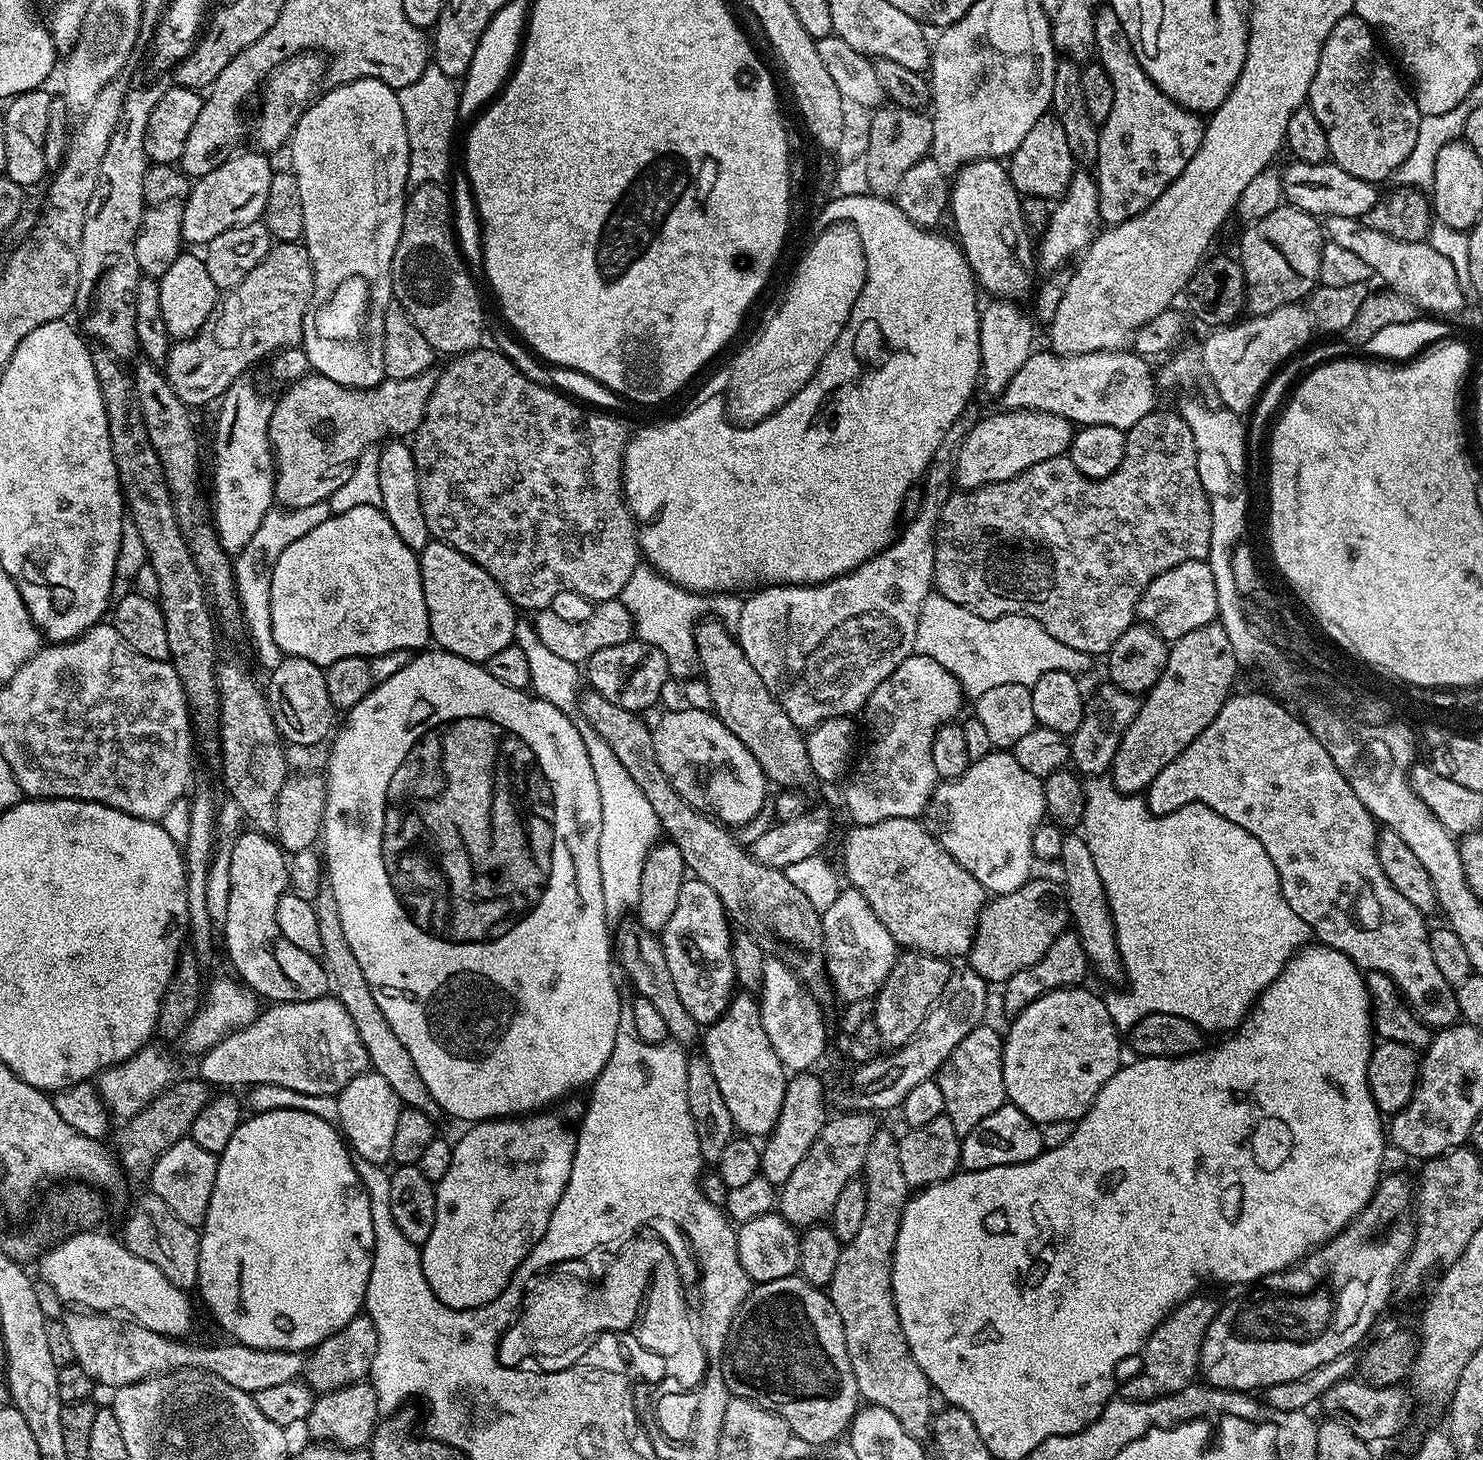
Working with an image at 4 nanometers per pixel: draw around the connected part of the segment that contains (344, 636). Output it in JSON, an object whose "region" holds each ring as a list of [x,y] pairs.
{"region":[[[354,506],[354,510],[337,512],[329,516],[326,522],[322,522],[322,526],[314,526],[314,530],[302,534],[302,538],[298,538],[298,542],[290,542],[290,546],[286,546],[286,550],[282,550],[278,562],[272,568],[270,622],[277,653],[294,658],[304,658],[306,662],[314,662],[322,669],[338,662],[338,658],[354,658],[355,656],[371,658],[390,654],[391,651],[404,651],[412,654],[417,650],[427,649],[432,640],[430,618],[426,610],[426,594],[422,590],[422,574],[417,553],[412,552],[410,546],[406,546],[406,542],[402,542],[402,538],[398,538],[398,530],[394,530],[394,526],[390,526],[384,513],[374,506]]]}

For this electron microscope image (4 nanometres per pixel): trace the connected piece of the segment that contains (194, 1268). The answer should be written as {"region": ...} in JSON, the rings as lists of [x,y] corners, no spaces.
{"region":[[[145,1194],[140,1201],[132,1208],[128,1221],[124,1224],[124,1236],[122,1242],[138,1258],[146,1258],[146,1262],[154,1262],[174,1286],[185,1290],[192,1290],[197,1287],[198,1278],[198,1254],[200,1253],[199,1231],[186,1222],[182,1222],[172,1213],[170,1206],[162,1202],[162,1198]]]}

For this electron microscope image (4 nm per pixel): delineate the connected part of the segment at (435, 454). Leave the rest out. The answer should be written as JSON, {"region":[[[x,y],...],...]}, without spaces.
{"region":[[[487,346],[478,347],[473,352],[459,353],[449,360],[452,361],[445,366],[444,373],[441,371],[436,377],[436,385],[426,406],[426,414],[410,440],[422,514],[426,514],[429,537],[441,544],[449,544],[451,548],[482,566],[482,570],[486,570],[486,574],[490,574],[490,578],[498,582],[508,601],[520,610],[547,609],[553,603],[551,600],[563,592],[585,596],[586,599],[592,600],[591,602],[617,599],[642,560],[638,525],[628,509],[628,503],[624,501],[623,493],[624,448],[628,444],[629,429],[624,429],[622,421],[608,416],[612,414],[589,410],[547,383],[539,384],[538,381],[531,380],[526,373],[519,372],[502,353]]]}

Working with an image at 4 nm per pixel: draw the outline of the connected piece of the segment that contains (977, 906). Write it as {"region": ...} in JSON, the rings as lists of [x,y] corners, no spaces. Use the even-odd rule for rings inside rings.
{"region":[[[886,818],[873,824],[857,824],[849,827],[848,837],[844,840],[844,872],[847,883],[857,888],[870,902],[870,910],[878,914],[878,922],[890,930],[901,949],[929,952],[932,956],[967,957],[972,948],[972,939],[976,933],[976,923],[980,911],[986,903],[984,887],[954,862],[932,833],[919,819]]]}

